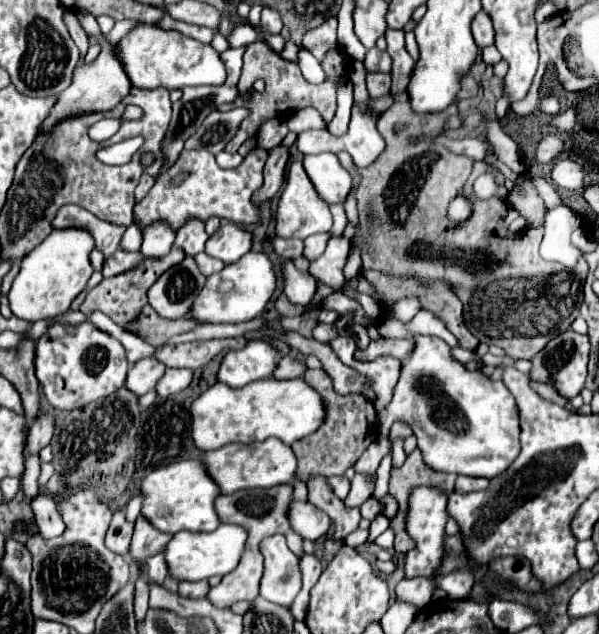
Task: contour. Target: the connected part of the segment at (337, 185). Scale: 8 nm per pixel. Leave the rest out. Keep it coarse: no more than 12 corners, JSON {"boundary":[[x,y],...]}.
{"boundary":[[336,154],[304,156],[304,170],[328,204],[344,204],[352,176]]}

